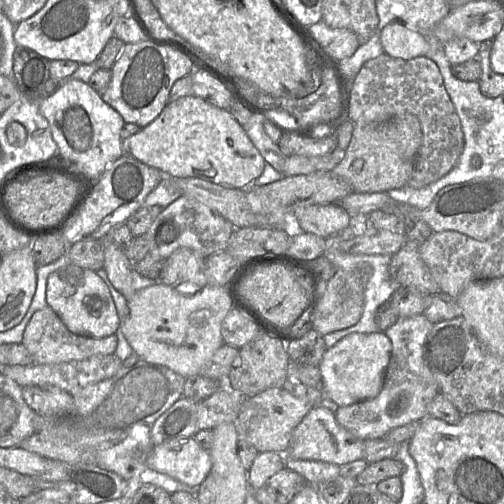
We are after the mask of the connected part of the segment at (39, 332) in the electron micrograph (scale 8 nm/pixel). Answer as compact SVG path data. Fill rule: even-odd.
M49 307L36 311L28 322L22 342L33 358L34 364L59 364L84 360L94 355L115 353L118 339L115 334L103 338L91 338L70 332L59 316Z

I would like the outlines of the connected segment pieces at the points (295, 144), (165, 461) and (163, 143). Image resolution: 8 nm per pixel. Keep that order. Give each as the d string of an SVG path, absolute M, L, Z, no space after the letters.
M335 129L333 134L325 138L312 138L304 132L284 131L278 146L285 156L325 156L337 147Z
M191 437L173 439L156 446L152 446L148 452L147 465L149 468L164 473L175 480L193 488L198 488L212 468L212 459L208 450L203 449Z
M186 96L169 102L155 120L128 139L123 139L123 153L129 153L169 177L197 177L238 189L248 189L249 184L262 174L266 164L243 126L227 109L219 108L197 96Z

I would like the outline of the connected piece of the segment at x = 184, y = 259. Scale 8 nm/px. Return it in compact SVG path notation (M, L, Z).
M180 248L166 259L157 282L173 287L183 296L192 296L207 285L202 258L192 250Z

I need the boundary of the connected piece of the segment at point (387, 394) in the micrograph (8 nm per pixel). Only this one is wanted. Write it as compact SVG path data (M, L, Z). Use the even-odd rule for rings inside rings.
M419 314L398 320L384 333L392 343L383 386L373 399L337 407L336 421L354 436L366 441L383 438L389 431L428 416L428 404L439 394L439 386L424 360L424 343L433 324Z

